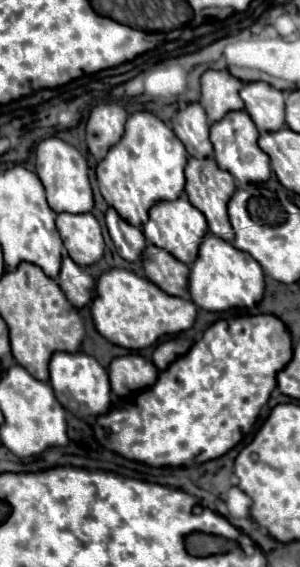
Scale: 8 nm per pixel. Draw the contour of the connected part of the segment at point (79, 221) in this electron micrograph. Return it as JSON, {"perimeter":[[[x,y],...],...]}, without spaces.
{"perimeter":[[[68,214],[56,216],[56,228],[62,236],[68,256],[78,266],[90,266],[104,254],[104,240],[98,220],[92,214]]]}

